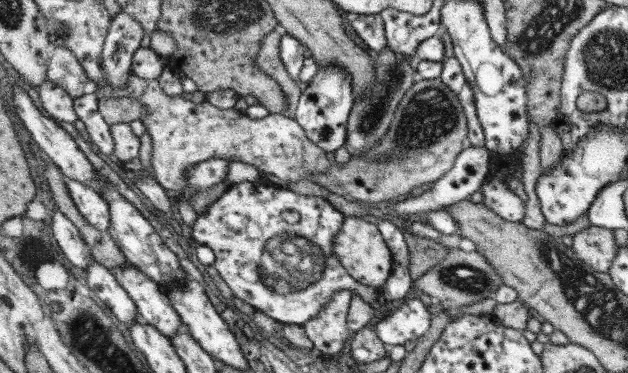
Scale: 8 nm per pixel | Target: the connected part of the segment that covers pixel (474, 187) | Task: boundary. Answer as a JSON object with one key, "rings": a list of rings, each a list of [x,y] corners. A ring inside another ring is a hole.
{"rings":[[[466,143],[464,150],[458,154],[454,165],[440,179],[433,182],[433,187],[417,197],[405,198],[391,205],[392,209],[398,213],[422,213],[427,211],[440,210],[443,207],[468,200],[472,193],[476,193],[485,182],[486,176],[492,170],[492,153],[485,147],[474,147]]]}

